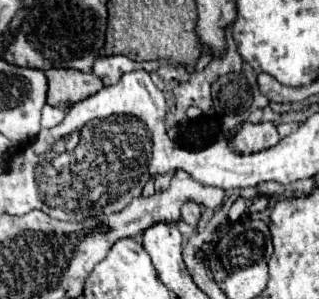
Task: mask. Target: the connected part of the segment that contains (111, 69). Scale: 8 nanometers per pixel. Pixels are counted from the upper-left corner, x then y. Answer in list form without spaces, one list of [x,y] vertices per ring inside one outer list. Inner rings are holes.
[[[111,55],[111,57],[99,59],[93,65],[93,73],[97,77],[101,77],[101,81],[105,85],[115,85],[123,77],[123,73],[129,73],[129,71],[135,71],[135,69],[144,69],[151,73],[158,67],[159,65],[156,61],[137,62],[131,61],[125,55]]]

